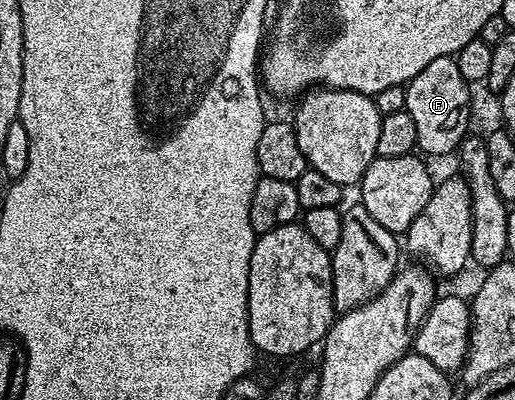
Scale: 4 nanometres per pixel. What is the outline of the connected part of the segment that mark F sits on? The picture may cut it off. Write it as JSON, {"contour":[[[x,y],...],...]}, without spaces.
{"contour":[[[455,57],[439,58],[426,64],[426,68],[422,68],[422,72],[418,72],[418,76],[414,76],[414,80],[404,87],[404,109],[410,120],[414,120],[414,128],[418,128],[416,145],[421,151],[425,150],[425,155],[459,151],[470,128],[468,89],[469,82],[459,72]]]}

